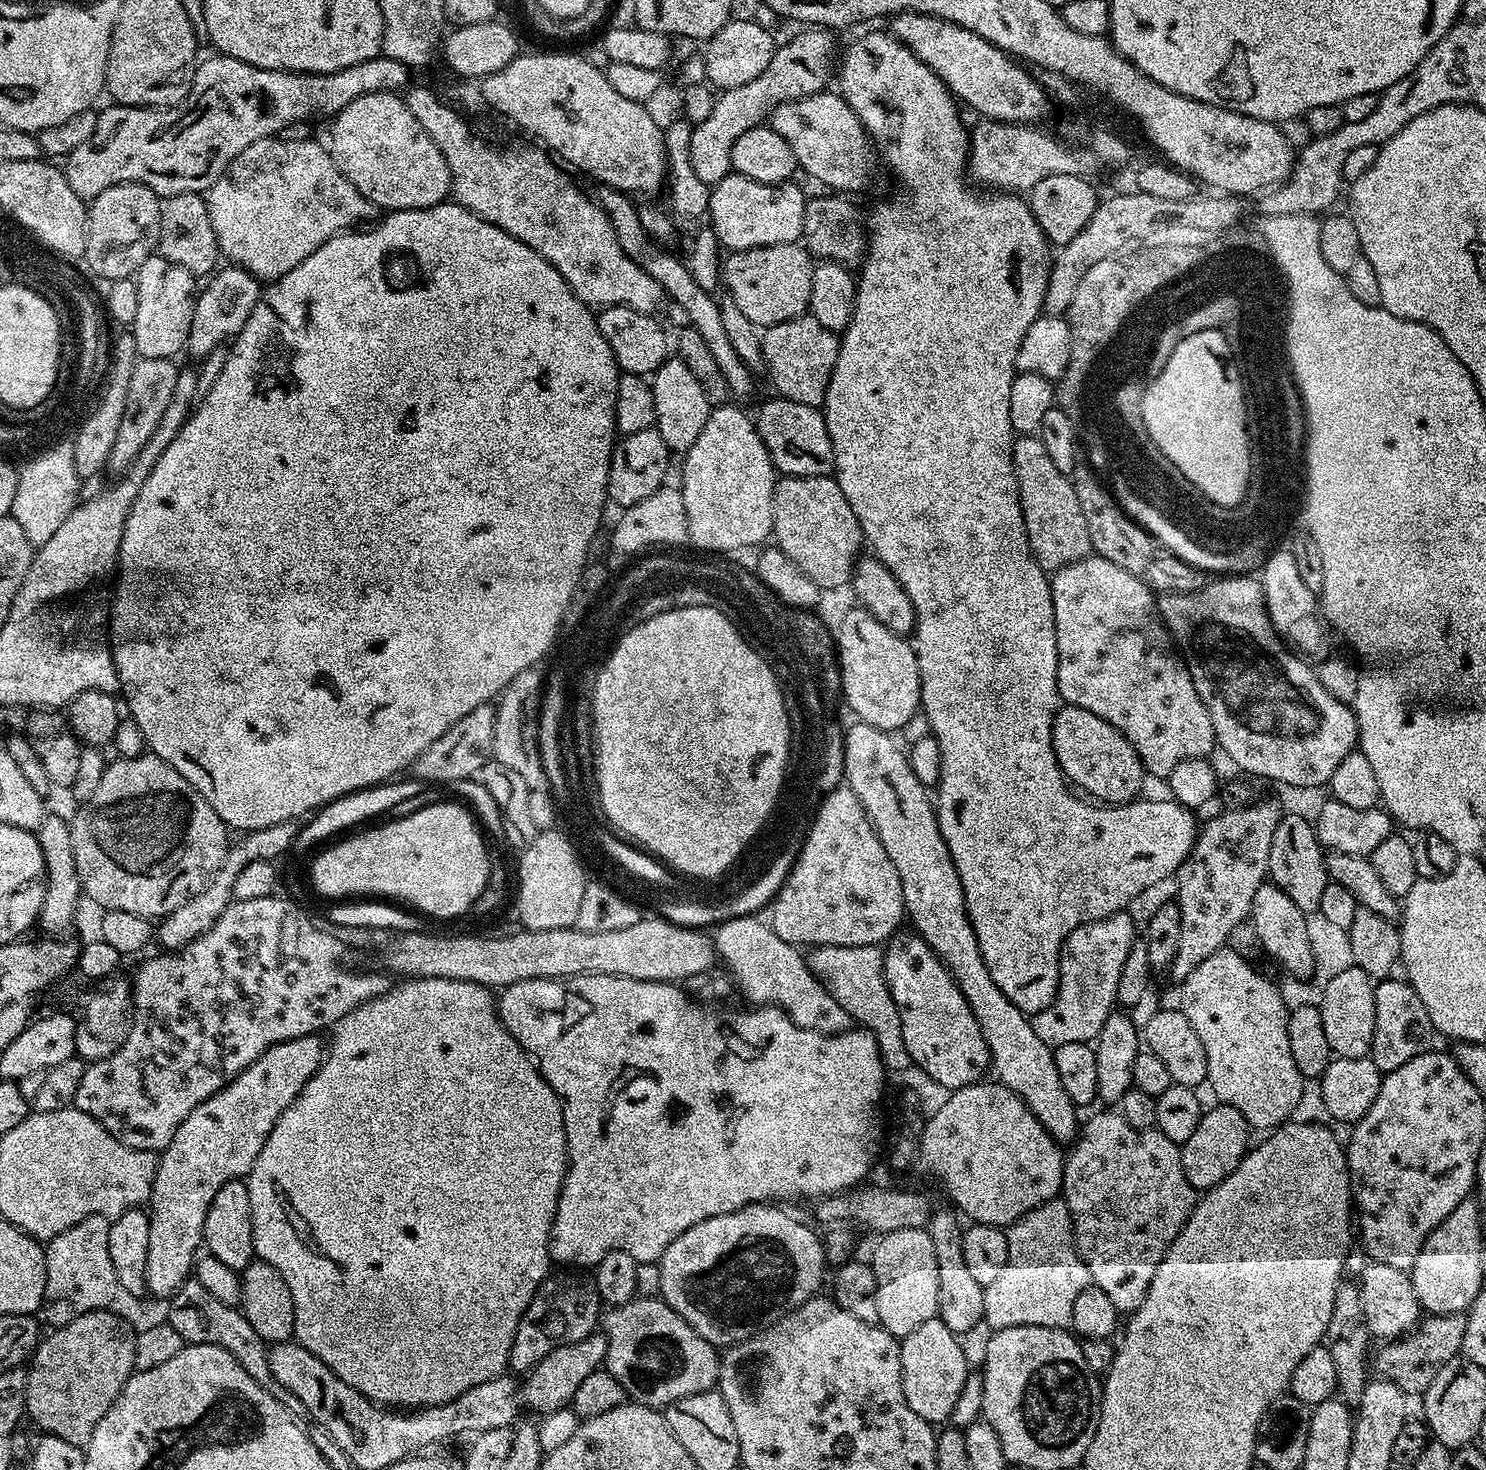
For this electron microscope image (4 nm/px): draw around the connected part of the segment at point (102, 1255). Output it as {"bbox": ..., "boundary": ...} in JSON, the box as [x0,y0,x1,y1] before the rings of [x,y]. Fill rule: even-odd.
{"bbox":[42,1216,121,1329],"boundary":[[[87,1216],[47,1241],[44,1248],[46,1290],[42,1320],[49,1329],[66,1326],[74,1322],[74,1318],[82,1318],[82,1314],[111,1309],[116,1295],[121,1295],[118,1274],[114,1274],[114,1262],[110,1262],[111,1225],[109,1217]]]}

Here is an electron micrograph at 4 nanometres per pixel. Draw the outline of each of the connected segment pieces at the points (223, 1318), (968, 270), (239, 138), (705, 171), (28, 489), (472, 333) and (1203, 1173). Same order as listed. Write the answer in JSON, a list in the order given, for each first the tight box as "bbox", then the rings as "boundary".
[{"bbox":[166,1278,311,1424],"boundary":[[[195,1278],[185,1281],[183,1287],[175,1293],[170,1300],[170,1310],[166,1316],[167,1323],[170,1323],[180,1337],[188,1344],[210,1344],[218,1345],[226,1350],[231,1356],[242,1365],[246,1374],[254,1378],[272,1397],[282,1402],[297,1421],[306,1424],[311,1421],[309,1411],[302,1408],[296,1402],[294,1394],[286,1390],[273,1376],[269,1368],[268,1344],[261,1338],[254,1326],[245,1318],[243,1311],[230,1306],[225,1306],[206,1290]]]},{"bbox":[822,32,1197,1014],"boundary":[[[868,32],[858,37],[845,50],[844,57],[841,60],[839,57],[838,91],[850,110],[858,114],[868,137],[876,145],[883,167],[885,164],[896,175],[901,188],[896,200],[878,205],[872,217],[867,217],[866,251],[858,268],[856,305],[848,327],[840,336],[838,362],[834,362],[834,370],[826,386],[822,411],[830,442],[834,446],[834,479],[842,494],[846,494],[850,510],[854,510],[858,518],[867,547],[869,544],[876,559],[887,566],[894,578],[898,578],[900,587],[916,612],[914,647],[920,671],[920,706],[930,722],[940,751],[940,782],[934,789],[936,821],[960,875],[964,905],[978,938],[978,950],[982,950],[986,970],[990,970],[990,978],[994,978],[998,990],[1002,990],[1002,994],[1006,994],[1006,998],[1010,998],[1010,1002],[1014,1002],[1014,1006],[1021,1008],[1025,1014],[1035,1014],[1049,1008],[1056,997],[1064,939],[1080,924],[1089,924],[1115,912],[1125,911],[1135,896],[1142,895],[1147,888],[1162,883],[1167,876],[1169,879],[1177,872],[1180,863],[1191,854],[1196,841],[1197,813],[1171,798],[1137,798],[1130,804],[1119,806],[1089,802],[1073,791],[1064,778],[1064,771],[1058,766],[1052,745],[1052,723],[1062,701],[1058,690],[1058,642],[1054,630],[1052,585],[1049,573],[1041,568],[1028,545],[1028,531],[1012,465],[1014,433],[1010,426],[1010,386],[1017,373],[1018,346],[1022,346],[1022,338],[1026,338],[1030,322],[1042,314],[1054,248],[1036,221],[1031,203],[1023,195],[999,190],[985,194],[969,183],[966,165],[970,132],[967,127],[964,129],[960,121],[961,109],[951,90],[901,40],[884,32]]]},{"bbox":[62,54,410,202],"boundary":[[[212,54],[209,60],[201,59],[197,63],[196,73],[192,79],[188,96],[182,103],[176,104],[172,108],[135,108],[129,104],[113,103],[111,105],[112,108],[106,109],[104,113],[101,111],[96,117],[94,134],[90,134],[90,138],[86,138],[86,142],[82,142],[82,146],[78,146],[78,150],[74,150],[66,157],[62,164],[62,171],[66,182],[70,182],[70,190],[74,190],[74,194],[78,194],[81,200],[85,202],[91,202],[98,194],[102,194],[102,190],[106,190],[115,184],[144,184],[150,190],[154,190],[157,196],[161,198],[173,196],[174,194],[186,194],[187,192],[204,194],[207,193],[216,179],[230,166],[230,162],[234,162],[234,158],[238,158],[238,154],[242,154],[242,150],[246,150],[246,146],[250,146],[259,140],[275,137],[277,134],[283,133],[280,132],[283,128],[288,128],[291,124],[300,124],[303,120],[310,119],[311,116],[335,118],[343,108],[350,106],[350,102],[354,102],[354,98],[362,98],[366,94],[378,94],[379,92],[403,93],[410,84],[410,81],[408,81],[408,72],[410,72],[409,65],[398,62],[394,58],[383,54],[370,58],[366,62],[358,62],[354,66],[346,66],[346,70],[318,72],[315,74],[311,72],[279,72],[278,70],[255,68],[246,62],[238,62],[238,58]]]},{"bbox":[689,26,834,186],"boundary":[[[819,26],[805,27],[789,44],[781,43],[777,47],[774,58],[770,58],[770,66],[766,66],[766,70],[762,70],[754,82],[725,88],[715,97],[713,110],[691,129],[689,142],[690,166],[702,182],[711,186],[730,175],[730,150],[734,150],[734,142],[738,142],[746,130],[761,127],[777,105],[787,100],[801,100],[829,87],[828,75],[834,72],[832,36],[831,31]]]},{"bbox":[10,449,82,546],"boundary":[[[56,449],[41,456],[38,461],[30,461],[23,469],[23,478],[18,481],[18,494],[14,498],[14,506],[10,515],[22,526],[26,538],[39,546],[50,542],[50,538],[66,522],[66,518],[76,509],[80,496],[82,478],[74,466],[72,451]]]},{"bbox":[107,202,622,833],"boundary":[[[445,202],[445,203],[442,203],[442,204],[435,204],[435,205],[434,205],[434,206],[430,206],[430,207],[429,207],[429,208],[419,208],[419,209],[418,209],[418,210],[406,210],[406,211],[405,211],[405,212],[388,212],[388,213],[387,213],[387,215],[385,215],[385,217],[386,217],[386,218],[385,218],[385,220],[384,220],[384,221],[382,221],[382,222],[381,222],[381,224],[380,224],[380,225],[378,225],[378,226],[377,226],[377,228],[376,228],[376,232],[377,232],[377,234],[378,234],[378,235],[380,235],[380,236],[408,236],[408,252],[409,252],[409,254],[410,254],[410,255],[412,255],[412,260],[413,260],[413,262],[414,262],[414,263],[416,263],[416,272],[417,272],[417,276],[416,276],[416,281],[414,281],[414,282],[413,282],[413,284],[412,284],[412,285],[410,285],[410,286],[409,286],[409,288],[391,288],[391,286],[390,286],[390,285],[388,285],[388,276],[387,276],[387,274],[386,274],[386,273],[384,273],[384,264],[383,264],[383,262],[382,262],[382,261],[380,261],[380,256],[379,256],[379,254],[378,254],[378,253],[376,253],[376,244],[375,244],[375,242],[374,242],[374,241],[372,241],[372,240],[368,240],[368,236],[367,236],[367,234],[366,234],[366,233],[364,233],[364,232],[356,232],[356,231],[357,231],[357,230],[345,230],[345,231],[343,231],[343,232],[341,232],[341,233],[340,233],[340,235],[339,235],[339,236],[335,236],[335,237],[334,237],[334,238],[330,238],[330,239],[329,239],[329,240],[327,240],[327,242],[325,242],[325,244],[323,244],[323,245],[322,245],[322,246],[318,246],[318,250],[314,250],[314,254],[310,254],[310,258],[306,258],[306,262],[298,262],[298,266],[294,266],[294,270],[290,270],[290,274],[286,274],[286,275],[285,275],[285,276],[284,276],[284,279],[282,279],[282,280],[278,280],[278,281],[275,281],[275,284],[274,284],[274,286],[272,286],[272,287],[269,287],[269,288],[272,288],[272,289],[270,289],[270,290],[269,290],[269,292],[268,292],[268,289],[267,289],[267,292],[266,292],[266,294],[264,294],[264,295],[261,295],[261,297],[260,297],[260,303],[258,303],[258,304],[256,304],[256,305],[255,305],[255,306],[254,306],[254,310],[253,310],[253,311],[252,311],[252,318],[251,318],[251,319],[250,319],[250,320],[248,320],[248,321],[247,321],[247,322],[246,322],[246,326],[245,326],[245,327],[244,327],[244,331],[243,331],[243,333],[242,333],[242,334],[241,334],[241,335],[239,335],[239,336],[237,336],[237,337],[235,337],[235,340],[234,340],[234,346],[232,346],[232,347],[230,347],[230,358],[226,358],[226,366],[225,366],[225,368],[223,368],[223,369],[222,369],[222,374],[218,374],[218,378],[217,378],[217,380],[216,380],[216,381],[214,381],[214,386],[213,386],[213,388],[212,388],[212,389],[210,389],[210,391],[209,391],[209,392],[208,392],[208,393],[206,393],[206,394],[205,394],[205,395],[204,395],[204,396],[201,396],[201,397],[199,397],[199,400],[198,400],[198,403],[197,403],[197,404],[196,404],[196,405],[195,405],[195,408],[194,408],[194,411],[193,411],[193,412],[192,412],[192,413],[191,413],[191,415],[189,415],[189,417],[188,417],[188,421],[186,421],[186,423],[184,423],[184,425],[183,425],[183,426],[182,426],[182,430],[178,430],[178,434],[177,434],[177,435],[176,435],[176,437],[175,437],[175,438],[174,438],[174,442],[170,442],[170,446],[166,446],[166,450],[162,450],[162,458],[158,458],[158,462],[154,462],[154,466],[153,466],[153,467],[152,467],[152,469],[151,469],[151,470],[150,470],[150,474],[149,474],[149,475],[148,475],[148,477],[147,477],[147,478],[146,478],[146,482],[142,482],[142,490],[138,490],[138,498],[137,498],[137,499],[136,499],[136,501],[135,501],[135,502],[134,502],[134,506],[133,506],[133,507],[132,507],[132,509],[131,509],[131,510],[130,510],[130,514],[129,514],[129,515],[128,515],[128,521],[127,521],[127,522],[126,522],[126,526],[125,526],[125,527],[124,527],[124,533],[123,533],[123,534],[122,534],[122,546],[121,546],[121,547],[120,547],[120,562],[119,562],[119,565],[118,565],[118,575],[117,575],[117,576],[116,576],[116,577],[115,577],[115,580],[114,580],[114,585],[115,585],[115,584],[116,584],[116,597],[114,597],[114,598],[113,598],[113,600],[112,600],[112,597],[111,597],[111,600],[110,600],[110,615],[109,615],[109,616],[108,616],[108,617],[107,617],[107,622],[108,622],[108,634],[109,634],[109,637],[110,637],[110,643],[111,643],[111,645],[112,645],[112,657],[113,657],[113,658],[114,658],[114,666],[115,666],[115,667],[116,667],[116,673],[117,673],[117,674],[118,674],[118,678],[119,678],[119,679],[120,679],[120,692],[121,692],[121,693],[122,693],[122,700],[123,700],[123,696],[124,696],[124,700],[125,700],[125,701],[124,701],[124,700],[123,700],[123,703],[124,703],[124,704],[125,704],[125,705],[126,705],[126,712],[127,712],[127,715],[128,715],[128,716],[129,716],[129,717],[130,717],[130,718],[131,718],[131,719],[132,719],[132,720],[133,720],[133,721],[134,721],[134,722],[136,722],[136,723],[137,723],[137,724],[138,724],[138,729],[139,729],[139,730],[142,730],[142,734],[144,734],[144,735],[145,735],[145,742],[146,742],[146,744],[147,744],[147,747],[148,747],[148,748],[149,748],[149,749],[150,749],[150,752],[151,752],[151,755],[153,755],[153,756],[160,756],[160,757],[161,757],[161,758],[162,758],[162,759],[164,759],[164,760],[165,760],[165,761],[166,761],[166,762],[167,762],[167,763],[168,763],[168,764],[169,764],[169,765],[170,765],[170,766],[174,766],[174,770],[178,770],[178,774],[182,774],[182,778],[186,778],[186,782],[190,782],[190,786],[194,786],[194,787],[195,787],[195,788],[196,788],[196,789],[197,789],[197,790],[198,790],[198,794],[202,794],[202,798],[206,798],[206,802],[210,802],[210,806],[214,806],[214,810],[215,810],[215,811],[216,811],[216,812],[217,812],[217,814],[219,814],[219,816],[220,816],[220,817],[221,817],[221,818],[223,818],[223,819],[224,819],[224,823],[225,823],[225,824],[227,824],[227,825],[228,825],[228,827],[229,827],[229,829],[232,829],[232,830],[236,830],[236,828],[240,828],[240,829],[239,829],[239,831],[240,831],[240,832],[241,832],[241,833],[245,833],[245,832],[253,832],[253,831],[254,831],[254,830],[262,830],[262,829],[263,829],[263,828],[265,828],[265,827],[266,827],[266,826],[274,826],[274,825],[275,825],[275,824],[277,824],[277,823],[278,823],[278,822],[286,822],[286,821],[287,821],[287,820],[294,820],[294,821],[299,821],[299,820],[300,820],[300,819],[301,819],[301,817],[300,817],[300,816],[304,816],[304,815],[305,815],[305,816],[304,816],[304,817],[307,817],[307,816],[308,816],[308,815],[309,815],[309,814],[312,814],[312,813],[315,813],[315,812],[316,812],[316,811],[317,811],[317,810],[319,810],[319,809],[321,809],[321,808],[323,808],[323,807],[324,807],[324,805],[326,805],[326,804],[329,804],[329,802],[330,802],[330,801],[332,801],[332,800],[337,800],[337,799],[338,799],[338,798],[342,798],[342,797],[343,797],[343,796],[346,796],[346,795],[348,795],[348,793],[350,793],[350,792],[359,792],[359,791],[360,791],[360,789],[362,789],[362,788],[370,788],[370,787],[372,787],[372,785],[373,785],[373,784],[383,784],[383,783],[385,783],[385,782],[388,782],[388,781],[391,781],[391,780],[392,780],[392,779],[393,779],[393,778],[396,778],[396,777],[399,777],[399,776],[400,776],[400,775],[401,775],[401,773],[403,773],[403,772],[400,772],[400,771],[402,771],[402,770],[403,770],[403,768],[404,768],[404,771],[405,771],[405,770],[408,770],[408,769],[411,769],[411,766],[412,766],[412,763],[414,763],[414,762],[415,762],[415,760],[416,760],[416,759],[417,759],[417,758],[418,758],[418,757],[420,757],[420,752],[421,752],[421,751],[422,751],[422,750],[426,750],[426,746],[430,746],[430,742],[434,742],[434,741],[435,741],[435,740],[437,740],[437,739],[438,739],[438,738],[442,738],[442,734],[446,734],[446,730],[450,730],[450,726],[454,726],[454,722],[458,722],[458,718],[466,718],[466,714],[470,714],[470,710],[474,710],[474,709],[475,709],[475,708],[477,708],[477,707],[478,707],[478,706],[482,706],[482,705],[483,705],[483,704],[486,704],[486,703],[489,703],[489,702],[492,702],[492,701],[495,701],[495,700],[496,700],[496,699],[497,699],[497,697],[499,697],[499,695],[500,695],[500,693],[501,693],[501,692],[503,692],[503,690],[504,690],[504,687],[506,687],[506,686],[507,686],[507,685],[508,685],[508,684],[509,684],[509,683],[510,683],[510,681],[511,681],[511,680],[512,680],[512,679],[513,679],[513,678],[515,678],[515,676],[517,676],[517,675],[518,675],[518,674],[522,674],[522,670],[526,670],[526,669],[527,669],[527,668],[535,668],[535,667],[537,667],[537,665],[539,665],[539,664],[540,664],[540,663],[541,663],[541,662],[540,662],[540,661],[539,661],[539,660],[540,660],[540,659],[542,659],[542,658],[543,658],[543,656],[544,656],[544,655],[546,655],[546,654],[547,654],[547,652],[548,652],[548,651],[550,651],[550,653],[551,653],[551,652],[552,652],[552,651],[553,651],[553,648],[554,648],[554,645],[555,645],[555,644],[556,644],[556,643],[557,643],[557,632],[558,632],[558,630],[559,630],[559,622],[561,622],[561,621],[562,621],[562,618],[563,618],[563,613],[562,613],[562,611],[561,611],[561,607],[562,607],[562,605],[563,605],[563,603],[564,603],[564,601],[565,601],[565,600],[567,600],[567,599],[568,599],[568,591],[570,591],[570,586],[572,586],[572,585],[573,585],[573,584],[574,584],[574,582],[575,582],[575,580],[576,580],[576,568],[577,568],[577,566],[578,566],[578,562],[579,562],[579,561],[580,561],[580,560],[588,560],[588,559],[589,559],[589,556],[590,556],[590,554],[588,554],[588,547],[590,547],[590,546],[591,546],[591,544],[592,544],[592,539],[594,539],[594,538],[595,538],[595,536],[596,536],[596,531],[598,531],[598,530],[599,530],[599,528],[600,528],[600,515],[602,515],[602,514],[603,514],[603,512],[604,512],[604,504],[605,504],[605,505],[606,505],[606,501],[607,501],[607,500],[608,500],[608,475],[609,475],[609,474],[610,474],[610,462],[611,462],[611,461],[612,461],[612,449],[613,449],[613,447],[614,447],[614,445],[615,445],[615,443],[616,443],[616,441],[617,441],[617,439],[618,439],[618,433],[617,433],[617,430],[616,430],[616,391],[617,391],[617,390],[618,390],[618,378],[619,378],[619,377],[620,377],[620,376],[621,376],[621,374],[622,374],[622,373],[621,373],[621,371],[620,371],[620,369],[619,369],[619,368],[617,368],[617,366],[616,366],[616,359],[615,359],[615,358],[614,358],[614,354],[613,354],[613,353],[612,353],[612,351],[611,351],[611,350],[610,350],[610,342],[606,342],[606,338],[602,338],[602,334],[601,334],[601,333],[600,333],[600,331],[599,331],[599,330],[598,330],[598,326],[597,326],[597,325],[596,325],[596,316],[595,316],[595,315],[594,315],[594,312],[593,312],[593,309],[592,309],[592,308],[591,308],[591,307],[589,307],[589,305],[586,305],[586,304],[583,304],[583,303],[582,303],[582,301],[581,301],[581,300],[579,300],[579,299],[578,299],[578,298],[577,298],[577,296],[576,296],[576,295],[575,295],[575,294],[574,294],[574,290],[573,290],[573,289],[572,289],[572,288],[571,288],[571,286],[570,286],[570,285],[568,285],[568,283],[566,283],[566,281],[564,281],[564,279],[563,279],[563,278],[562,278],[562,274],[558,274],[558,270],[554,270],[554,266],[550,266],[550,262],[546,262],[546,258],[542,258],[542,257],[541,257],[541,256],[540,256],[540,255],[538,255],[538,253],[536,253],[536,252],[535,252],[535,251],[534,251],[534,250],[530,250],[530,246],[526,246],[526,245],[525,245],[525,244],[524,244],[524,243],[523,243],[523,242],[521,242],[521,241],[520,241],[520,240],[519,240],[519,239],[518,239],[518,238],[514,238],[514,237],[513,237],[513,236],[511,236],[511,235],[510,235],[510,234],[506,234],[506,230],[502,230],[502,229],[501,229],[501,228],[499,228],[499,227],[498,227],[498,226],[494,226],[494,225],[493,225],[493,224],[491,224],[491,223],[490,223],[490,222],[486,222],[486,221],[485,221],[485,220],[483,220],[483,219],[482,219],[482,218],[478,218],[478,214],[474,214],[474,213],[473,213],[473,212],[471,212],[471,211],[470,211],[470,210],[466,210],[466,209],[465,209],[465,208],[464,208],[464,207],[462,207],[462,206],[461,206],[461,205],[460,205],[460,204],[458,204],[458,203],[455,203],[455,202]]]},{"bbox":[1180,1102,1250,1190],"boundary":[[[1216,1102],[1213,1105],[1213,1108],[1209,1107],[1205,1111],[1204,1116],[1198,1122],[1198,1127],[1194,1129],[1194,1134],[1190,1134],[1190,1138],[1186,1138],[1186,1142],[1180,1149],[1182,1170],[1186,1174],[1190,1186],[1197,1190],[1207,1190],[1218,1186],[1218,1182],[1225,1180],[1240,1165],[1245,1152],[1250,1148],[1250,1143],[1248,1144],[1250,1129],[1246,1118],[1242,1118],[1242,1114],[1238,1114],[1238,1110],[1234,1110],[1234,1106],[1229,1104]]]}]

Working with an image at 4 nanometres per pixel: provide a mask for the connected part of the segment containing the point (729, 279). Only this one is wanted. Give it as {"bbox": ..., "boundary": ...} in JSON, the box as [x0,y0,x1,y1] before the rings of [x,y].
{"bbox":[722,243,813,326],"boundary":[[[799,243],[729,251],[722,260],[722,284],[750,322],[767,326],[808,312],[813,267],[813,257]]]}

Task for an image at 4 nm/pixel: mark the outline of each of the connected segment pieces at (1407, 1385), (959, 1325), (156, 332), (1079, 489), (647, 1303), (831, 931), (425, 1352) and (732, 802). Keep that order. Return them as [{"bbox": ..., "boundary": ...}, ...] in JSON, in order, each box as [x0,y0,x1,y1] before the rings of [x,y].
[{"bbox":[1376,1312,1466,1394],"boundary":[[[1455,1312],[1449,1316],[1433,1316],[1421,1319],[1418,1327],[1398,1340],[1389,1340],[1376,1356],[1376,1368],[1385,1380],[1393,1380],[1406,1394],[1423,1394],[1434,1382],[1434,1374],[1460,1355],[1462,1333],[1466,1330],[1464,1313]]]},{"bbox":[927,1208,984,1336],"boundary":[[[951,1208],[936,1209],[929,1215],[927,1232],[934,1247],[934,1258],[937,1259],[939,1280],[938,1318],[956,1335],[961,1336],[981,1323],[984,1314],[984,1289],[976,1282],[966,1267],[963,1257],[961,1238],[963,1229],[958,1224],[957,1213]]]},{"bbox":[130,254,198,358],"boundary":[[[154,254],[146,258],[146,262],[142,262],[140,271],[136,273],[134,279],[138,286],[138,315],[134,317],[130,331],[134,334],[137,353],[146,358],[179,357],[179,352],[185,351],[188,335],[190,335],[190,322],[198,295],[197,277],[182,270],[182,266],[174,266],[174,262],[170,262],[165,256]]]},{"bbox":[1070,466,1206,593],"boundary":[[[1077,466],[1070,474],[1074,494],[1078,494],[1082,518],[1086,518],[1086,530],[1090,530],[1092,552],[1114,562],[1114,566],[1122,566],[1122,570],[1134,574],[1134,578],[1151,588],[1153,593],[1202,591],[1206,583],[1204,571],[1182,562],[1182,558],[1166,550],[1166,546],[1159,544],[1145,528],[1135,524],[1116,503],[1113,489],[1107,483],[1104,485],[1095,475],[1098,476],[1088,466]]]},{"bbox":[602,1298,720,1410],"boundary":[[[637,1298],[609,1307],[602,1316],[602,1331],[608,1343],[604,1359],[606,1370],[637,1404],[647,1404],[649,1408],[660,1410],[678,1398],[717,1387],[720,1378],[720,1356],[717,1349],[706,1342],[702,1334],[695,1332],[663,1299]]]},{"bbox":[771,788,906,946],"boundary":[[[836,788],[815,809],[804,846],[771,908],[774,934],[797,946],[880,946],[899,929],[906,916],[902,882],[854,790]]]},{"bbox":[246,976,568,1410],"boundary":[[[441,976],[408,978],[400,983],[404,984],[398,985],[397,988],[396,985],[389,987],[387,992],[383,992],[378,998],[368,1000],[350,1014],[346,1014],[346,1018],[342,1018],[338,1023],[332,1025],[330,1029],[332,1044],[330,1040],[322,1066],[312,1075],[312,1080],[306,1082],[306,1086],[302,1086],[298,1098],[294,1098],[294,1102],[290,1102],[290,1106],[286,1106],[284,1112],[288,1116],[288,1124],[276,1124],[274,1130],[270,1130],[270,1138],[266,1138],[266,1146],[262,1146],[262,1154],[258,1154],[254,1166],[249,1170],[246,1183],[250,1190],[255,1255],[263,1263],[274,1266],[274,1270],[278,1270],[278,1274],[282,1274],[282,1278],[290,1290],[290,1298],[294,1302],[295,1343],[310,1350],[310,1354],[314,1354],[322,1362],[326,1362],[326,1366],[330,1366],[330,1370],[334,1370],[334,1374],[338,1374],[338,1378],[342,1378],[342,1382],[346,1382],[346,1386],[354,1386],[354,1390],[361,1392],[366,1399],[381,1406],[399,1406],[404,1410],[415,1410],[431,1408],[434,1404],[445,1404],[458,1398],[458,1394],[466,1394],[466,1390],[470,1390],[470,1386],[478,1386],[478,1382],[486,1382],[495,1376],[505,1375],[508,1368],[510,1346],[514,1342],[518,1322],[522,1318],[530,1298],[534,1298],[538,1286],[550,1275],[548,1243],[556,1213],[556,1203],[564,1185],[564,1175],[568,1173],[568,1143],[564,1129],[564,1105],[560,1095],[546,1082],[536,1061],[504,1029],[504,1023],[500,1020],[497,1005],[494,1003],[493,993],[489,989],[469,980],[451,980]]]},{"bbox":[593,608,792,877],"boundary":[[[675,608],[666,614],[658,614],[658,618],[636,624],[620,637],[621,640],[615,641],[614,647],[599,665],[593,686],[594,779],[603,815],[617,833],[659,858],[669,869],[677,868],[688,876],[723,877],[728,868],[726,861],[739,852],[744,840],[748,840],[752,832],[756,832],[760,820],[764,820],[765,804],[772,804],[772,796],[776,796],[776,784],[783,784],[788,770],[792,735],[784,689],[776,680],[773,665],[768,665],[760,657],[761,653],[749,644],[747,638],[737,630],[736,624],[720,608]]]}]

